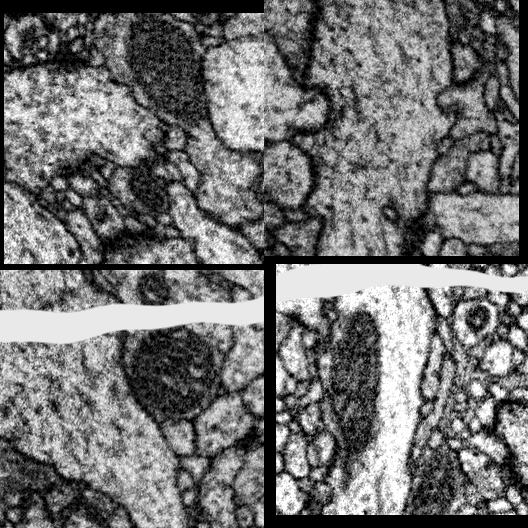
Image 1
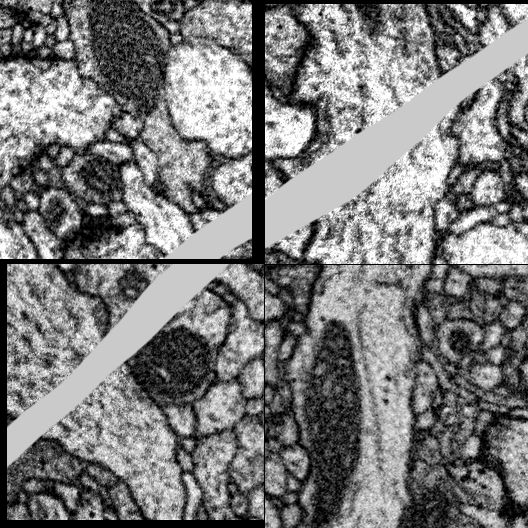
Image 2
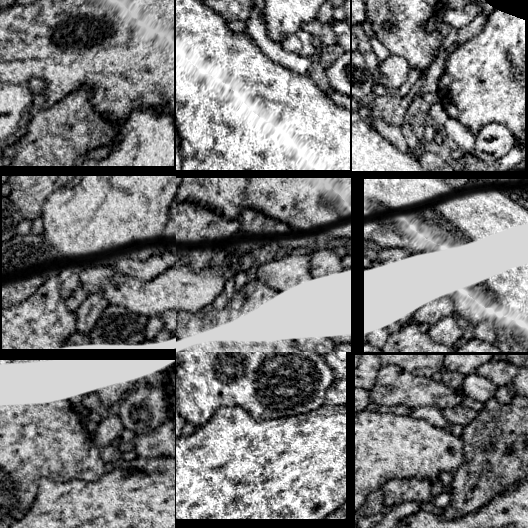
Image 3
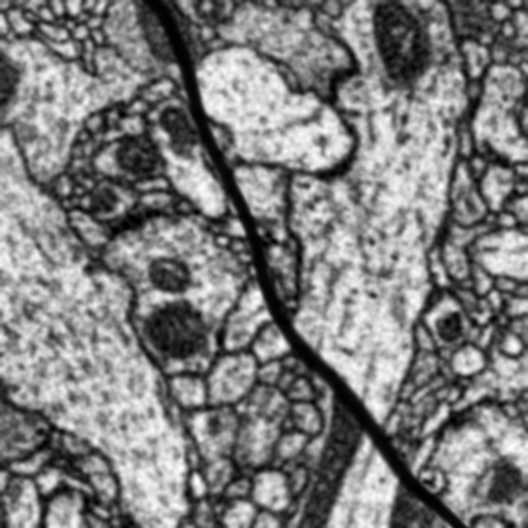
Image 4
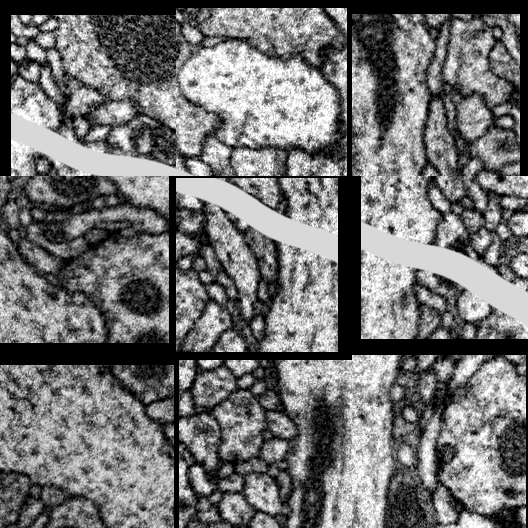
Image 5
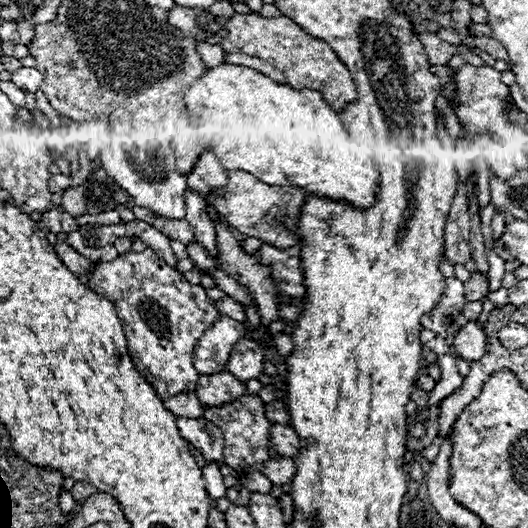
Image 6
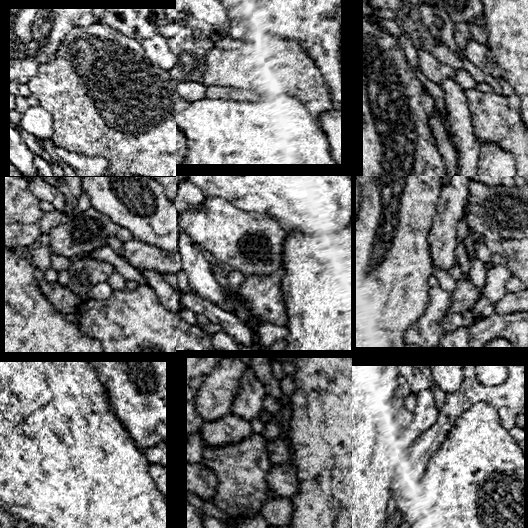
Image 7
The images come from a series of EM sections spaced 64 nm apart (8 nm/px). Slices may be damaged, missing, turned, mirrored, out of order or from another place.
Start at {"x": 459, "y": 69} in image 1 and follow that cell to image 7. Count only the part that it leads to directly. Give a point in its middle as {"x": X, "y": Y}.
{"x": 435, "y": 71}

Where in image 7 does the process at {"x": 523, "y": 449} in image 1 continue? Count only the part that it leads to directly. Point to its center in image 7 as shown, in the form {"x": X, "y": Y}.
{"x": 505, "y": 527}

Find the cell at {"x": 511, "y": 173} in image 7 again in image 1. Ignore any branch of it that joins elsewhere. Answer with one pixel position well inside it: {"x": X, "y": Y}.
{"x": 483, "y": 168}

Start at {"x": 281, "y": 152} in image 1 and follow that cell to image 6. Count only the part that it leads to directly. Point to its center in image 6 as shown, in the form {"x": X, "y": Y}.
{"x": 267, "y": 211}

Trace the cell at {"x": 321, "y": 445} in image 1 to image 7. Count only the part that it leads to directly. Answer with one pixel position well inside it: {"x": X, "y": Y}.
{"x": 283, "y": 478}

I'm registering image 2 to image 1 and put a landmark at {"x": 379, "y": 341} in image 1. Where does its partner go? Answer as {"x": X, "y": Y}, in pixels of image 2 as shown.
{"x": 355, "y": 358}

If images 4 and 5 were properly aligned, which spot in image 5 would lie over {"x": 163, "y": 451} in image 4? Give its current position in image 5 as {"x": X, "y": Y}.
{"x": 148, "y": 467}

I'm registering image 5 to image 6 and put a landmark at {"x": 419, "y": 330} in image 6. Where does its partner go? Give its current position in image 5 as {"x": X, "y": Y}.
{"x": 415, "y": 291}

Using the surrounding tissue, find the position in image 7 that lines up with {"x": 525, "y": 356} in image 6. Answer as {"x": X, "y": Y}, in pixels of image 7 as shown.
{"x": 501, "y": 392}

